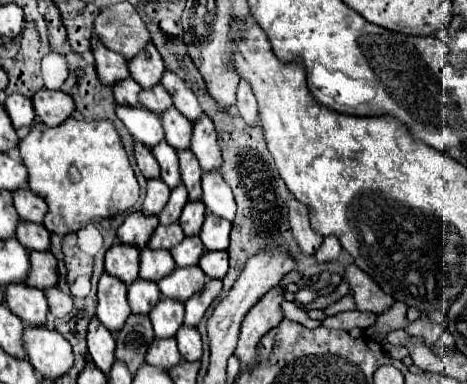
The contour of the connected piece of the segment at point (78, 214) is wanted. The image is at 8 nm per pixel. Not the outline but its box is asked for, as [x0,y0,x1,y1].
[18,90,138,236]

